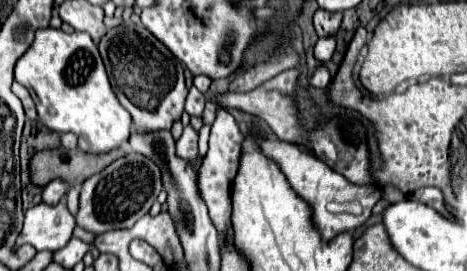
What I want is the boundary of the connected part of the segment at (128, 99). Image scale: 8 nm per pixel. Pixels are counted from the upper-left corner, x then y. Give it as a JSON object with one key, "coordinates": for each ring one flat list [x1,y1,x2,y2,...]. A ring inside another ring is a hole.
{"coordinates":[[125,22,119,28,109,30,107,36,103,36,99,50,113,92,117,94,123,108,129,110,139,130,169,130,173,120,181,118,187,98,183,66,163,44,159,44,159,40,155,40,155,36,143,28,143,24]]}

